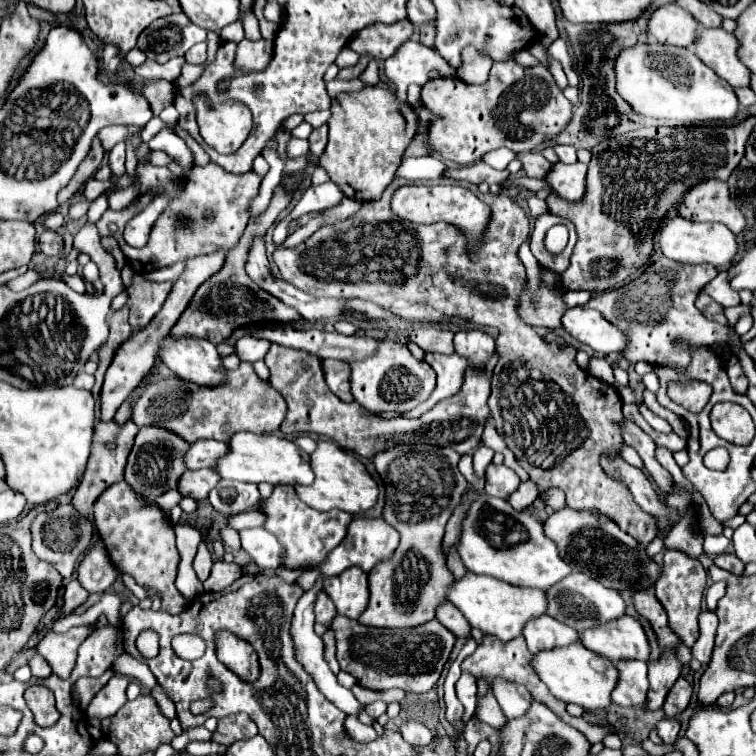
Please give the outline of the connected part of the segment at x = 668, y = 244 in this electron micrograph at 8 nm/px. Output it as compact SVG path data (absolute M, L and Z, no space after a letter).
M666 217L660 227L660 251L672 261L684 263L710 263L724 269L736 255L736 237L722 223L696 223L684 217Z

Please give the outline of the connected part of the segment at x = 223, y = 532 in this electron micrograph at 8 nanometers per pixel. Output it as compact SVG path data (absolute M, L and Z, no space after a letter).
M222 527L220 529L220 541L230 547L230 549L240 549L240 539L238 539L238 531L230 529L230 527Z

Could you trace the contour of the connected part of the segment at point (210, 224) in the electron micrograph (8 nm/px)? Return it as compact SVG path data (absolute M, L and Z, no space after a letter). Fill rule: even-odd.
M210 163L204 167L194 165L192 171L180 181L182 189L176 193L176 197L170 199L168 207L160 213L160 217L156 219L150 239L142 249L134 249L130 245L124 243L122 239L122 229L128 223L128 219L138 211L140 201L136 199L134 203L130 203L126 209L122 211L112 211L108 209L100 221L96 223L98 231L102 237L116 237L128 265L138 271L138 273L148 273L152 269L162 269L166 265L172 265L176 261L186 261L190 257L196 255L204 255L204 253L214 253L218 249L230 249L236 245L240 233L244 231L246 223L248 223L248 205L252 203L252 197L256 197L256 193L260 191L260 181L262 177L256 175L254 171L248 171L244 175L234 175L224 171L220 165ZM208 209L212 209L212 213L216 213L216 217L212 217L212 221L204 221L204 213L208 213ZM110 225L116 225L118 231L110 233Z

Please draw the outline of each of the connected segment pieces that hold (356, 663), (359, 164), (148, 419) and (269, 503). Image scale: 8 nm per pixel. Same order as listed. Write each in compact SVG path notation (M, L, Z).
M338 615L334 617L330 627L336 633L340 669L354 675L356 683L366 681L358 683L360 687L376 691L384 689L402 689L406 693L430 691L438 683L444 663L448 661L450 651L456 643L456 637L436 619L412 629L378 629L366 627L358 621Z
M378 85L364 87L356 93L338 93L332 97L328 119L328 145L320 165L328 171L338 187L352 187L354 199L376 201L390 185L400 159L410 145L418 117L410 105L396 101L396 95Z
M240 363L236 371L226 371L224 375L224 381L214 387L192 385L190 381L182 381L178 377L150 383L132 407L132 421L136 421L138 427L156 425L168 429L170 433L176 433L180 439L190 443L198 439L228 441L228 437L236 431L278 431L286 417L286 403L282 395L272 389L270 383L262 381L250 363Z
M276 485L268 499L260 499L260 511L266 515L264 529L276 535L278 541L286 547L288 557L286 563L290 567L304 567L304 565L318 567L324 561L324 557L346 537L348 523L352 521L352 515L340 509L320 513L308 507L296 497L292 485Z

